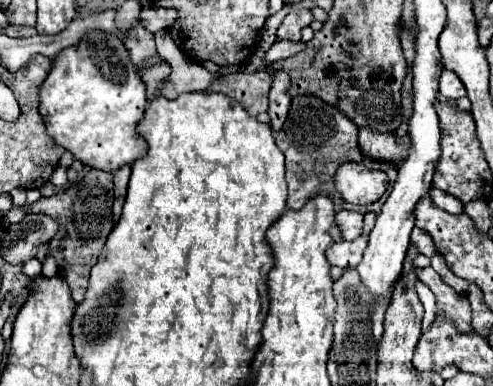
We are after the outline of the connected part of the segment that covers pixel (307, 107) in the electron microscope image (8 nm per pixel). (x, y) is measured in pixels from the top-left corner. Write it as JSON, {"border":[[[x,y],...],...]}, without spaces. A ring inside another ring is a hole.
{"border":[[[294,97],[292,107],[286,119],[286,125],[276,133],[276,143],[286,155],[286,183],[288,183],[288,205],[292,209],[300,209],[308,197],[318,191],[330,193],[332,201],[336,203],[336,211],[354,209],[352,203],[346,203],[340,193],[334,189],[334,175],[342,163],[364,163],[368,169],[380,169],[388,175],[390,185],[396,177],[396,167],[386,165],[380,161],[370,161],[362,157],[358,149],[358,127],[352,121],[346,121],[338,109],[318,101],[318,97]]]}

